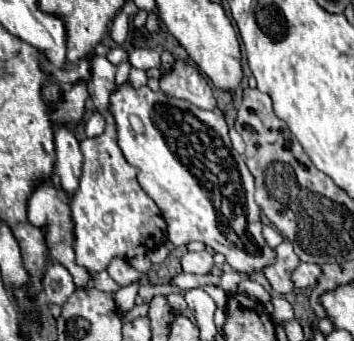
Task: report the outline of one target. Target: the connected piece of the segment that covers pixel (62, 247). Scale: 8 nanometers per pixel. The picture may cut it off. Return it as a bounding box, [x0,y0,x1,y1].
[28,181,94,289]

